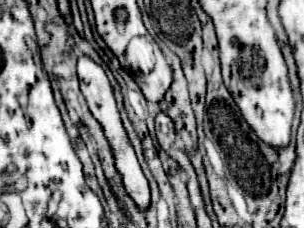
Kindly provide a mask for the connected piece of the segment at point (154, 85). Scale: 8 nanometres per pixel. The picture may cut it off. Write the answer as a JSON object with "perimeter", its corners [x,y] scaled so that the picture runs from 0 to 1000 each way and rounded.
{"perimeter":[[[516,219],[516,254],[523,254],[523,263],[516,263],[510,298],[503,298],[490,325],[457,325],[457,316],[438,325],[444,360],[457,368],[464,404],[477,412],[477,430],[484,430],[490,447],[530,447],[530,439],[543,430],[563,360],[569,360],[569,307],[563,307],[563,289],[543,272],[536,237],[523,237],[523,219]]]}

